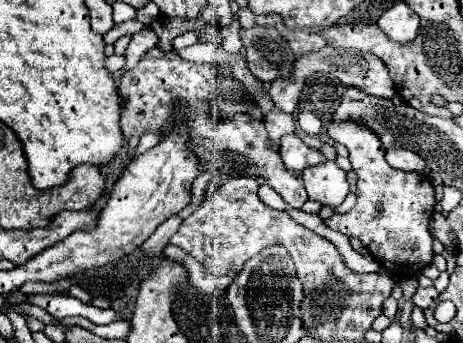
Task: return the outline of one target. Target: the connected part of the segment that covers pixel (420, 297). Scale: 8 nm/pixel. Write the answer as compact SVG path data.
M418 287L418 291L414 293L412 301L414 301L416 307L420 307L420 309L428 309L436 297L438 297L438 291L436 291L434 287L428 287L428 289Z

